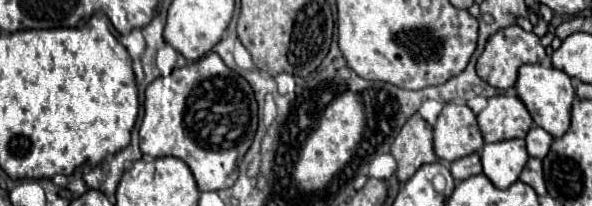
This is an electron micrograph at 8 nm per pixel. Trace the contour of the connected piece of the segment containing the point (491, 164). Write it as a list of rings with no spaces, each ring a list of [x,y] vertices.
[[[523,139],[485,143],[481,151],[483,173],[499,189],[507,189],[519,179],[519,173],[523,171],[527,159],[529,155],[525,151]]]

